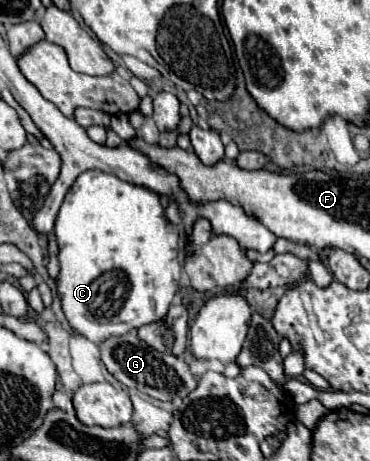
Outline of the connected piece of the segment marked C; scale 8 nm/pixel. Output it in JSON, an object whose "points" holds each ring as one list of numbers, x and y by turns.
{"points":[[87,170,79,174,69,188,55,218,53,234,59,244,57,258,61,264,57,292,63,312,75,332,95,344,101,344,105,338,127,334,131,328,157,322,167,314,175,292,179,290,183,272,179,260,181,236,177,226,165,220,157,192,145,186,129,184,101,170]]}

